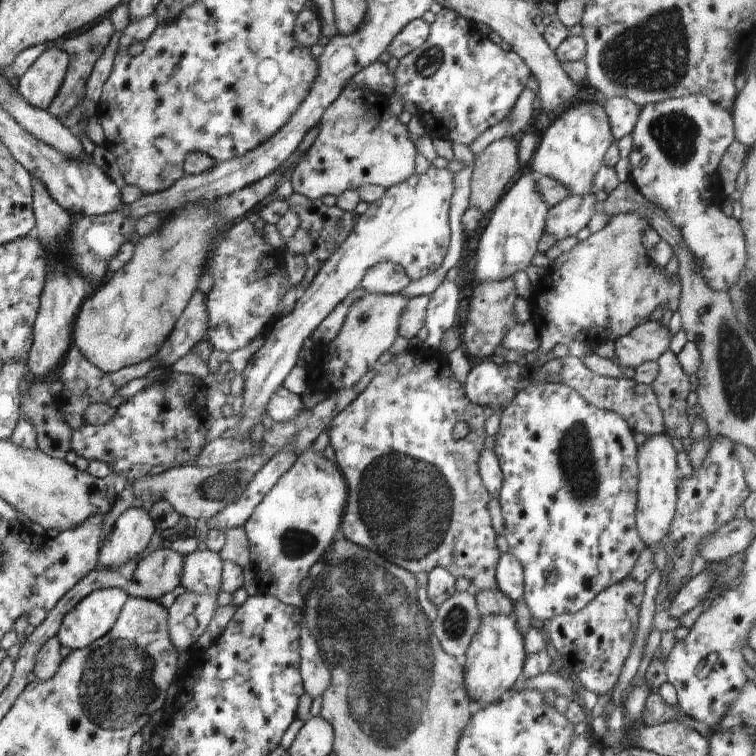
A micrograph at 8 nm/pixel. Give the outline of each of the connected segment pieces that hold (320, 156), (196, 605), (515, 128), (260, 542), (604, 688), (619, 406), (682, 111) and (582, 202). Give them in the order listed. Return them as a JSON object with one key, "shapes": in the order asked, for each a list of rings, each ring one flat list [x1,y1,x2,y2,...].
{"shapes":[[[346,85,338,98,323,112,315,128,315,139,291,170,289,181,292,188,310,200,321,199,326,194,338,196,348,189,357,190,362,185,378,185,383,189,408,180,415,173,416,147,409,140,408,129,389,110,382,114,364,102,361,86]],[[185,591,177,596,177,600,174,600,174,603,170,608,167,608,169,637,178,652,186,651,206,630,206,626,210,624,210,620,212,620,212,617,218,608,216,603,217,597,218,594,216,593,199,595,190,591]],[[527,87,520,93,514,106,511,108,506,119,502,119,499,123,488,127,482,131,469,144,469,149,475,156,478,156,492,141,506,136,518,137,521,135,522,128,530,123,532,117,532,103,534,102,534,94]],[[311,446,306,452,296,457,290,470,287,470,264,495,252,516,243,524,251,552,251,562,260,568,263,593,276,597,284,604,304,608,305,596,300,594,298,586,304,578,308,577,308,571,312,565,322,560,331,547,334,534,340,528,347,498,347,484,343,474,336,463,327,459,323,452,316,452]],[[630,576,597,594,592,602,589,602,582,610,575,613,562,613,548,621,548,634,546,635,548,641,552,642,552,646,559,652,561,660,572,666,581,685,598,696,610,692,617,683,624,662,632,648,643,594,644,583]],[[570,354,562,359,562,363,562,372,559,373,563,378,562,382,576,390,588,404,602,410,616,411,631,426,634,434,640,432,651,437,666,432,659,402,650,385,638,384,634,379,617,379,596,374,582,360]],[[690,94,682,97,666,99,665,101,660,101,655,104,647,104,641,108,635,127,631,132,631,137,633,147,628,157,631,164,630,179,632,183,652,204,662,209,668,215,669,221,672,222,677,229,680,229,683,243,693,254,695,259,699,261,700,272,709,288,716,292,730,290,730,288,738,282,740,273,743,272,744,265,746,264,747,248,745,245,745,236,739,220,734,217,726,216,722,209,716,206,714,201,712,201,714,200,714,196,716,196,716,194,712,192,712,186,716,186,716,178,718,178,718,176,714,176,714,174,716,174,721,158,724,156,726,149,732,144,732,141,735,140,731,112,724,110,723,106,712,102,712,99,708,98,705,94]],[[594,193,584,196,572,195,562,199,556,206,549,207,545,222,545,232,553,234,557,240,576,236,590,222,597,203]]]}

